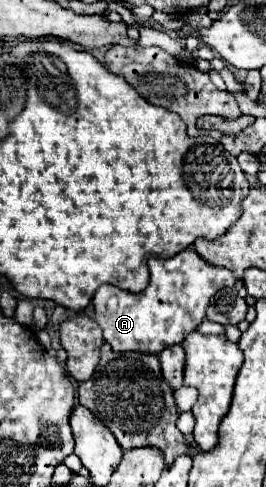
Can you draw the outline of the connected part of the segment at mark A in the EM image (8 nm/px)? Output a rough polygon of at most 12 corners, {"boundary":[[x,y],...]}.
{"boundary":[[191,249],[151,257],[133,295],[103,285],[95,321],[115,353],[159,355],[237,285]]}

